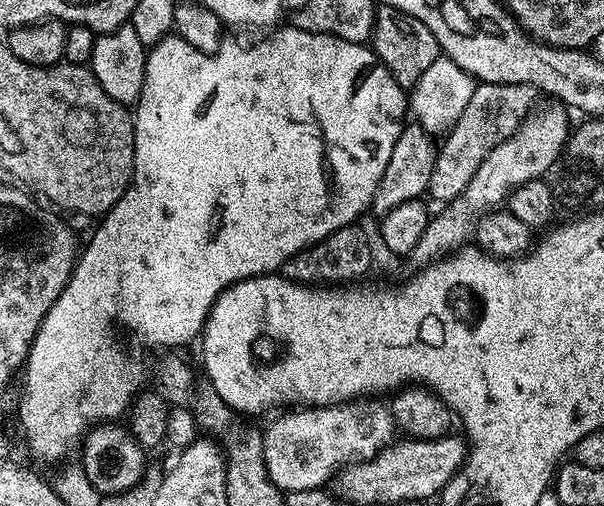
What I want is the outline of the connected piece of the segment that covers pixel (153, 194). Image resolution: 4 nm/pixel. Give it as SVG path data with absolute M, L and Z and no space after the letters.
M288 24L285 30L276 28L271 31L269 38L264 38L261 42L256 42L253 46L229 46L224 44L216 54L204 54L198 48L194 48L187 43L186 40L179 36L165 36L147 51L144 60L144 79L142 80L142 92L138 101L135 103L134 117L132 118L132 136L130 139L130 158L132 154L132 183L124 190L124 195L113 204L108 210L108 215L101 220L96 226L96 231L92 234L92 246L88 246L84 251L79 251L78 266L84 270L83 273L88 276L95 275L97 279L109 282L116 289L116 298L120 302L128 302L128 310L126 314L129 322L135 323L142 328L147 338L152 344L158 346L167 346L168 344L180 345L183 338L192 335L192 330L198 329L202 320L208 320L208 314L212 311L212 306L216 302L217 296L227 288L233 286L236 282L241 282L247 278L259 278L261 274L271 274L279 271L283 267L284 261L294 257L295 254L301 254L314 243L322 241L326 236L333 234L335 230L340 230L343 226L351 226L357 221L363 210L369 207L372 196L379 180L382 178L384 170L386 170L387 161L390 160L390 154L394 149L394 144L400 136L402 123L404 118L404 98L406 102L406 90L401 86L396 78L389 72L383 64L380 63L376 53L373 52L371 45L365 44L363 41L347 42L339 39L338 36L316 33L314 30L300 30L293 24Z

